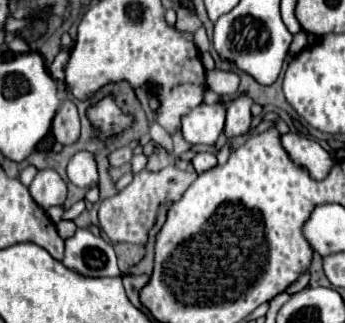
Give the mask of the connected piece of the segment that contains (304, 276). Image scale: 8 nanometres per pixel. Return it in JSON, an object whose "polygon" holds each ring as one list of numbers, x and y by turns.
{"polygon":[[303,271,303,273,297,277,297,281,295,281,291,287,287,287,287,293,289,293,289,295,295,295,295,293,303,291,305,287,309,287,309,281,311,281,309,271]]}

